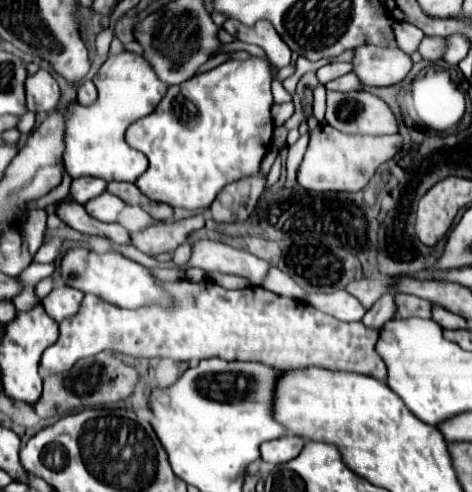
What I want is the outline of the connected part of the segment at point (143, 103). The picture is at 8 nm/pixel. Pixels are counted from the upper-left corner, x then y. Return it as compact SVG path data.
M129 51L109 57L93 77L93 83L97 85L99 97L91 105L73 101L65 113L65 169L71 179L89 175L105 181L137 181L137 177L147 169L147 157L127 145L125 131L133 121L155 111L169 85L155 75L141 55Z

